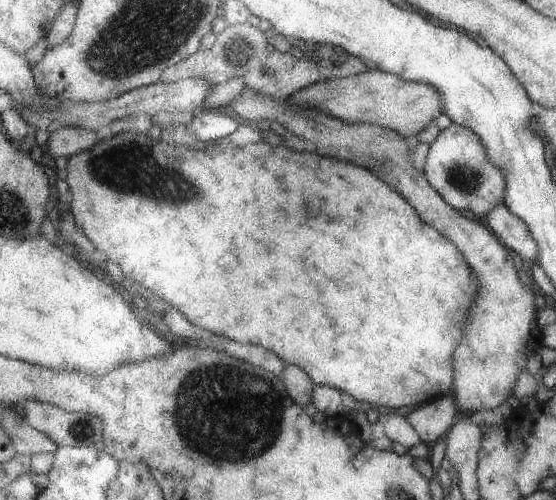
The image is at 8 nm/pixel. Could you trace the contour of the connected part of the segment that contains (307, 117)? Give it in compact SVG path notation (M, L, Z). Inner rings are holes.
M245 87L238 98L230 103L237 116L249 120L279 120L293 134L315 142L325 156L337 156L341 160L357 162L367 160L367 166L379 170L379 176L391 175L396 179L397 190L417 206L417 212L425 222L441 230L447 238L461 246L465 262L473 266L477 274L477 306L469 314L469 326L465 326L465 342L455 354L457 366L457 398L461 409L473 414L480 410L493 410L512 396L515 380L521 372L527 370L529 342L538 337L539 324L536 322L535 292L531 284L523 286L519 282L517 270L509 256L509 250L499 242L479 220L469 220L461 216L461 211L452 207L444 196L432 185L426 171L421 171L413 161L413 146L410 138L396 130L371 123L348 123L339 117L328 115L315 108L297 107L291 97L279 98L263 91ZM535 328L535 332L533 332Z

